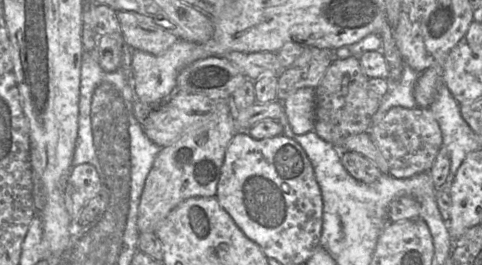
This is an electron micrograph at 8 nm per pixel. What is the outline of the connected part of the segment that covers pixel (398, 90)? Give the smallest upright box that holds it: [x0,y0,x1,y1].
[371,64,420,126]

